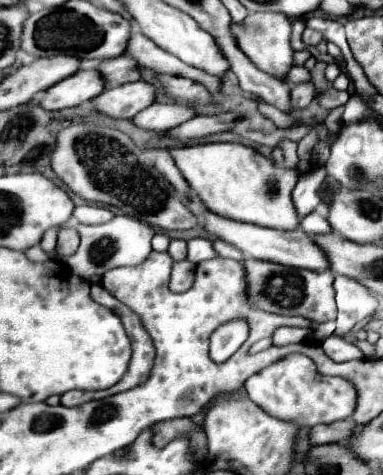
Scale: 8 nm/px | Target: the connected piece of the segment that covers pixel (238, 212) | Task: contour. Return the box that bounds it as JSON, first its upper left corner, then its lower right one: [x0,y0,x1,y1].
[169,142,299,230]

